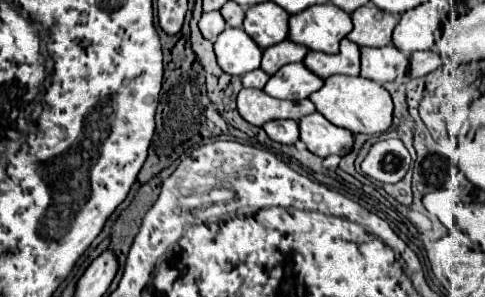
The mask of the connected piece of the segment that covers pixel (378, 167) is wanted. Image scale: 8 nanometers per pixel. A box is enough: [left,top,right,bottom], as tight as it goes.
[362,139,410,183]

